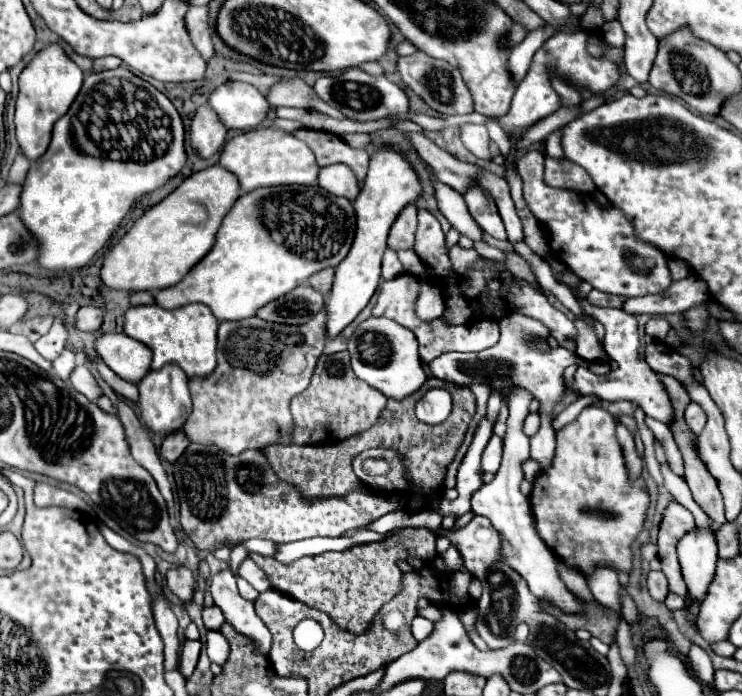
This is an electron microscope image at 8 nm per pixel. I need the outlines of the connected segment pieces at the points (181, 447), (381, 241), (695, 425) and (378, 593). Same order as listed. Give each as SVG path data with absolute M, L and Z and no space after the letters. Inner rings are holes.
M176 430L164 438L164 442L160 446L160 456L172 464L172 462L176 462L176 458L180 458L180 454L186 450L188 444L190 442L188 442L186 434L182 430Z
M392 144L382 146L370 156L368 176L364 180L364 186L358 198L354 200L354 210L356 210L354 244L348 256L336 268L334 288L326 300L326 310L328 310L326 332L330 338L338 336L370 302L372 294L378 288L380 262L386 250L386 238L388 238L390 226L408 204L414 204L420 198L420 194L422 194L422 184L418 174L410 166L410 162L392 148Z
M690 402L688 408L686 408L684 418L686 418L686 422L688 422L688 426L690 426L692 432L696 432L696 434L702 432L702 428L706 424L706 414L704 414L704 410L700 410L700 406L696 406L694 402Z
M398 528L382 542L356 544L344 552L304 556L290 564L254 552L248 556L268 574L273 589L326 612L342 630L362 634L370 628L374 614L402 590L404 572L398 568L398 560L410 556L426 562L432 560L436 556L436 534L428 528Z

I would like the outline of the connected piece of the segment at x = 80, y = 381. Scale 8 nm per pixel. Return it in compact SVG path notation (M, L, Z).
M76 366L74 370L72 370L72 374L70 374L70 384L80 392L80 394L84 394L88 400L92 400L92 402L96 402L100 396L102 396L102 388L94 382L94 378L92 378L92 374L84 368L84 366Z

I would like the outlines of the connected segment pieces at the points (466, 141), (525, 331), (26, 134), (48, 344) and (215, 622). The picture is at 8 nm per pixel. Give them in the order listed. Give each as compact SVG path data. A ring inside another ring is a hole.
M462 124L460 126L460 138L462 138L462 144L474 156L484 158L484 160L490 158L490 150L488 150L490 138L488 138L486 126L480 126L480 124Z
M506 314L502 318L502 336L496 346L482 350L482 352L448 352L436 360L430 362L432 376L452 382L456 386L470 386L470 384L490 384L496 392L510 392L514 388L528 390L538 402L540 402L540 414L542 414L542 430L538 430L536 436L530 438L530 458L536 460L542 468L548 468L554 456L556 448L556 432L550 426L550 410L554 404L562 398L566 392L564 388L564 368L570 364L576 364L576 354L564 348L554 348L548 354L540 354L526 344L528 334L536 334L542 338L550 336L550 330L536 318L528 318L524 314Z
M48 44L46 48L42 48L20 72L20 80L18 80L20 94L16 100L14 124L16 124L16 136L20 142L20 150L32 162L38 160L46 152L50 144L52 126L58 118L62 118L68 112L70 104L80 92L82 80L84 80L82 70L66 56L62 46L58 44Z
M56 318L54 324L52 324L52 328L50 328L50 332L44 334L44 336L34 344L34 348L36 348L48 362L54 362L54 360L60 356L60 352L64 350L66 338L68 338L66 322L62 322L62 320Z
M214 604L214 606L206 606L204 610L202 610L202 620L204 620L204 626L206 628L210 628L210 630L218 630L222 624L224 624L224 614L222 614L222 610Z

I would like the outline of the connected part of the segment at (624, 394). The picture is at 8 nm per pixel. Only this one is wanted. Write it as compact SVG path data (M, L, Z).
M584 302L584 312L588 316L594 316L604 324L604 349L608 356L611 356L618 367L614 372L606 376L592 374L588 368L576 370L574 380L570 384L570 390L578 396L596 396L600 400L632 400L644 408L646 416L652 416L664 424L668 424L668 418L672 416L672 408L668 406L668 394L662 386L662 382L656 378L652 368L640 360L638 356L638 346L640 346L640 336L638 336L638 322L632 314L624 310L614 310L614 308L594 308L588 302Z

